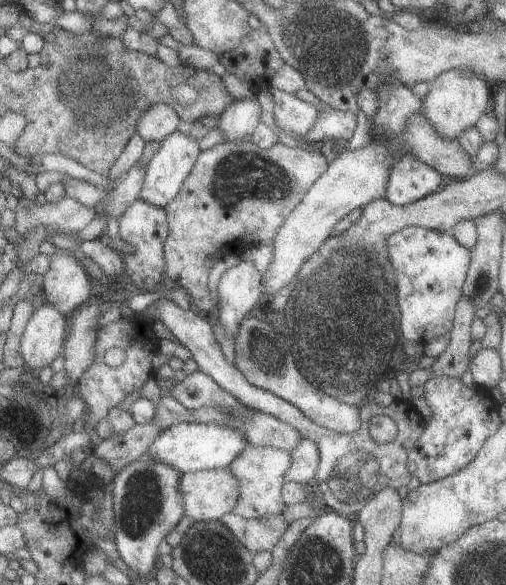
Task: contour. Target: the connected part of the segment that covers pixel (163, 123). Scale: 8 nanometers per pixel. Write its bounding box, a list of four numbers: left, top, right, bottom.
[138,103,181,143]

